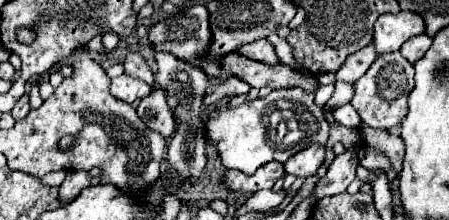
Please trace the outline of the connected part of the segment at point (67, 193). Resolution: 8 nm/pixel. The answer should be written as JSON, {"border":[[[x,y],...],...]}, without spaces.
{"border":[[[68,172],[66,180],[62,182],[60,190],[58,190],[58,202],[68,204],[72,202],[84,188],[90,186],[90,174],[88,172]]]}

